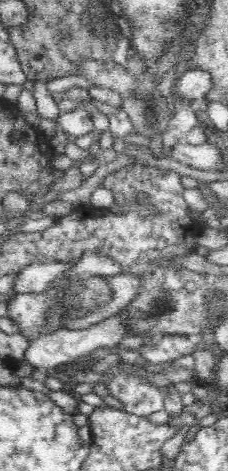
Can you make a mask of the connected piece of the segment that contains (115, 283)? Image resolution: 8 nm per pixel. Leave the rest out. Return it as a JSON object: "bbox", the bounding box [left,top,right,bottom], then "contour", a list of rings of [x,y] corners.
{"bbox":[61,273,140,330],"contour":[[[119,273],[106,278],[107,284],[112,288],[112,297],[107,304],[95,309],[78,319],[63,318],[61,324],[63,329],[81,330],[93,326],[109,317],[117,315],[123,307],[126,307],[138,293],[140,276],[134,274]]]}

